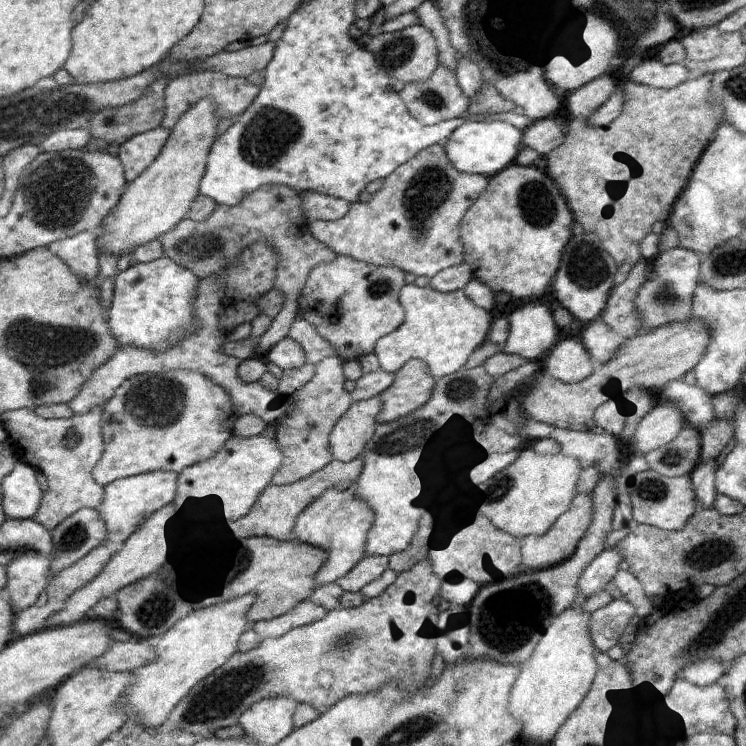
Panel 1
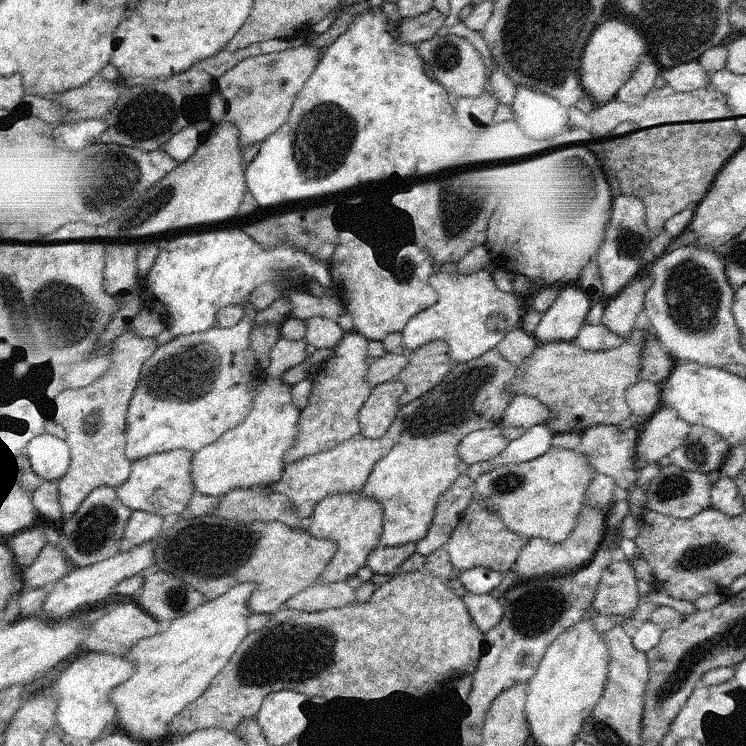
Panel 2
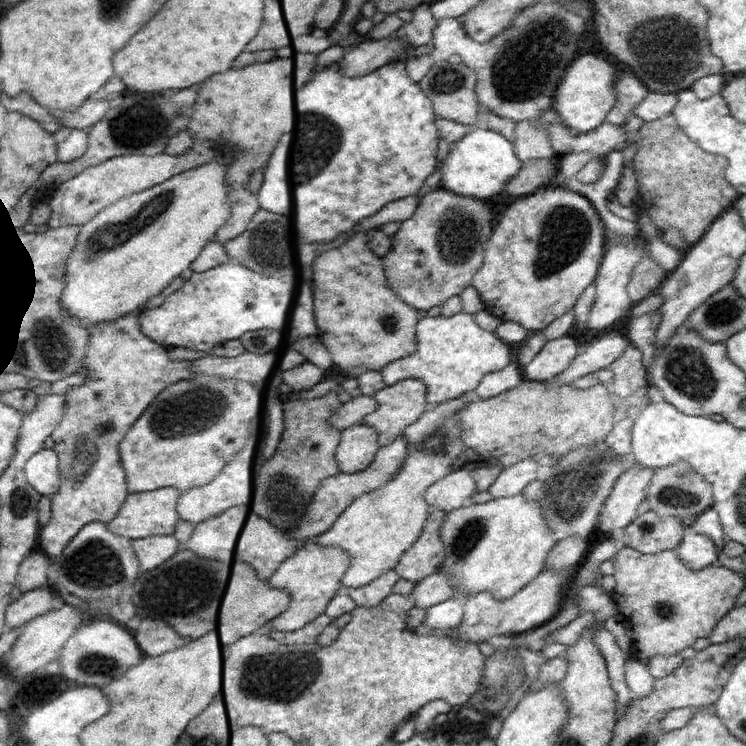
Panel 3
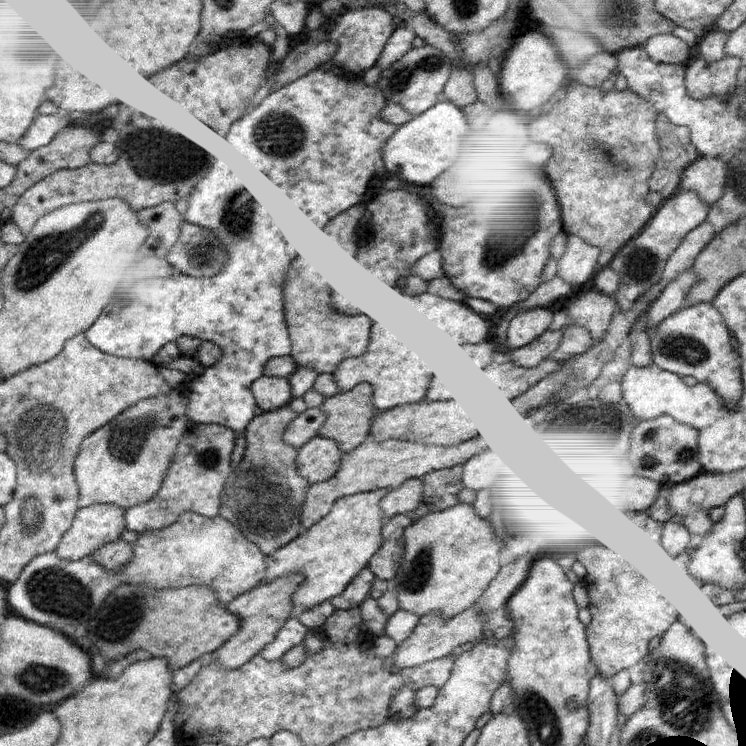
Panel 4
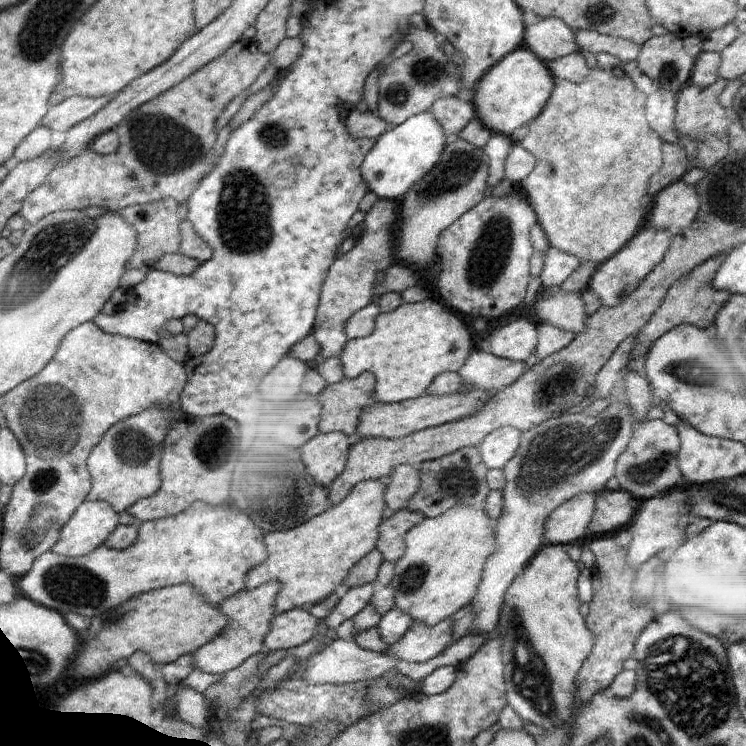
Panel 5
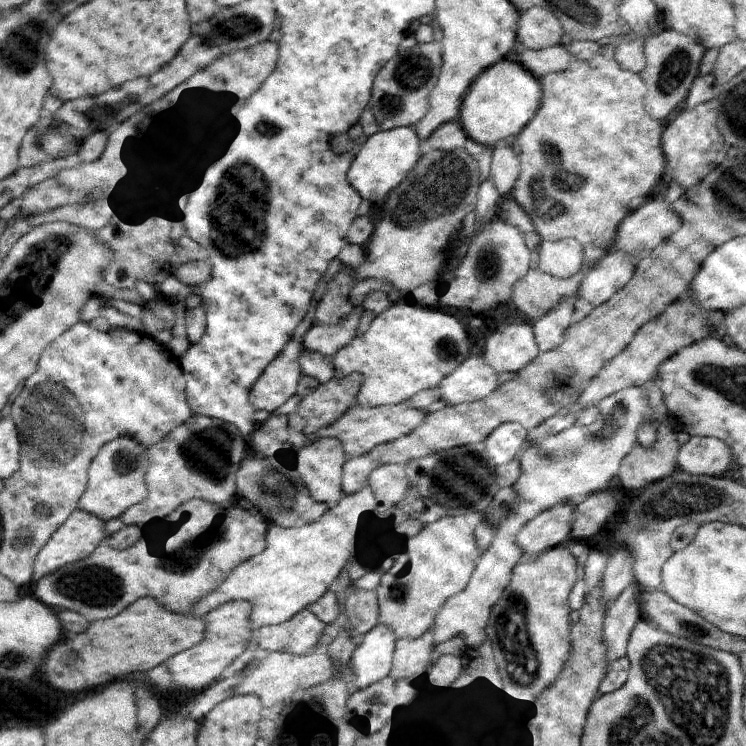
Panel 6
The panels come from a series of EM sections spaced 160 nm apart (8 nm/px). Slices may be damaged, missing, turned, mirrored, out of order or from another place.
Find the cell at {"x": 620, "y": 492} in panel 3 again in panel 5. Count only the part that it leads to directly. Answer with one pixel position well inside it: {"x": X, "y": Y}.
{"x": 570, "y": 523}

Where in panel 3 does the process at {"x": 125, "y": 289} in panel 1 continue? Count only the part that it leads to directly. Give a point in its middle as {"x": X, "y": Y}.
{"x": 220, "y": 306}

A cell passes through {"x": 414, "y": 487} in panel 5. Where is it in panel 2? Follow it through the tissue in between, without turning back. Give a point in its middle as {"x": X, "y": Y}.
{"x": 484, "y": 445}

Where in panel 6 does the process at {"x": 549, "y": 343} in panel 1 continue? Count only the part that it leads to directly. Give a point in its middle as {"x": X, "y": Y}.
{"x": 507, "y": 352}

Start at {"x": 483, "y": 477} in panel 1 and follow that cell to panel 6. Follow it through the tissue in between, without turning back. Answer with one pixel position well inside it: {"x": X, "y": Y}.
{"x": 505, "y": 445}

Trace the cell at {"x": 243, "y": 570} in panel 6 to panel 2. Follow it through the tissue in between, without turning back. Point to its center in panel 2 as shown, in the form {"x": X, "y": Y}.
{"x": 475, "y": 395}

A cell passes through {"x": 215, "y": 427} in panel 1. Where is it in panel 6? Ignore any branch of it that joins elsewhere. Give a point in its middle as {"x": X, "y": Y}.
{"x": 118, "y": 480}

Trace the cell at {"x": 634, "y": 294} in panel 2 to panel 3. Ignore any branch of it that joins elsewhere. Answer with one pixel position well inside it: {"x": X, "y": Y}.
{"x": 598, "y": 357}

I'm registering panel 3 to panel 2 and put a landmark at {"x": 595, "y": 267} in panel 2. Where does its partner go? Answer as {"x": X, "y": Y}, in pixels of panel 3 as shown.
{"x": 589, "y": 311}

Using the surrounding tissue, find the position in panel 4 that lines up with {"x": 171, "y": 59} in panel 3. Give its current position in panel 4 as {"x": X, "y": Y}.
{"x": 126, "y": 48}

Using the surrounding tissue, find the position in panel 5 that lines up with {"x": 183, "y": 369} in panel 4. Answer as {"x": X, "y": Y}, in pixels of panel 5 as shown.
{"x": 194, "y": 357}

